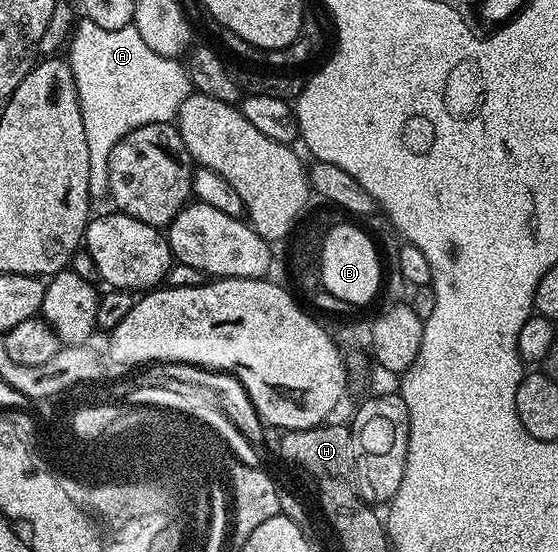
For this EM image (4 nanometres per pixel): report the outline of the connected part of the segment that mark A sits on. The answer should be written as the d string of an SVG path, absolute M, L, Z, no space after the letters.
M82 20L74 30L74 39L70 42L68 61L72 68L72 76L76 80L76 92L80 100L80 112L84 116L84 136L88 136L88 160L94 172L105 172L108 160L112 156L112 148L128 136L136 128L153 122L173 123L178 116L180 104L188 100L192 93L190 73L187 67L177 58L160 56L160 52L152 52L148 44L144 44L144 36L133 24L109 30L100 28L100 24Z

